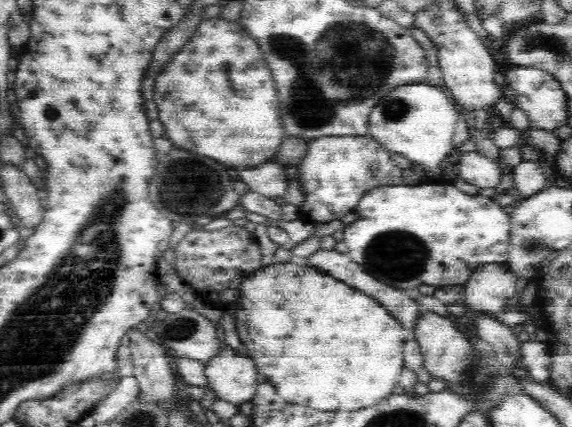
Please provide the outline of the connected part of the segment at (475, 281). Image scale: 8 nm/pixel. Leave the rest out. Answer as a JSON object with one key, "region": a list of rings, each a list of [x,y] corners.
{"region":[[[493,263],[477,269],[462,286],[461,303],[467,310],[499,313],[516,291],[517,275],[506,263]]]}

